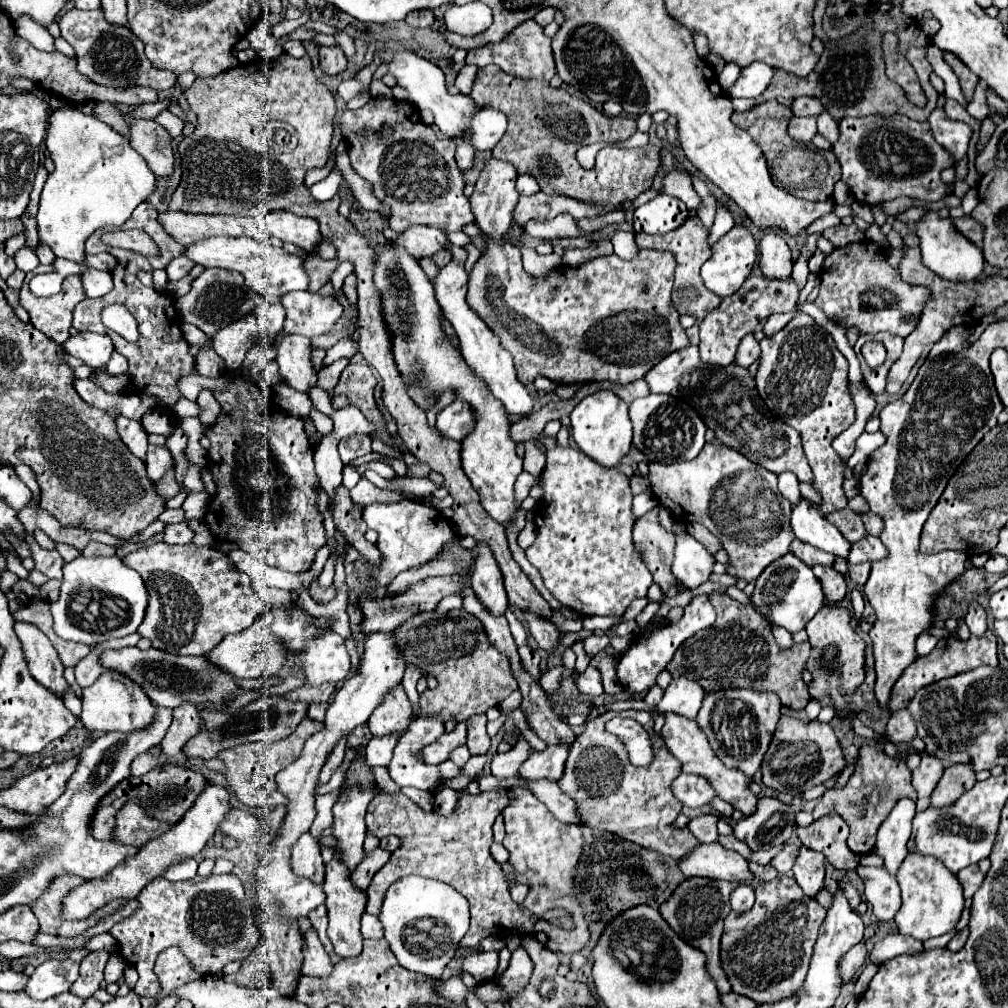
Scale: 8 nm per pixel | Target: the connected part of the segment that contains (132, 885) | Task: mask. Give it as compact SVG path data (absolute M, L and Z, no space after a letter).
M209 784L205 788L205 794L201 794L201 798L197 798L193 808L185 814L185 818L179 824L175 824L171 830L167 830L159 838L153 838L147 844L143 844L135 856L131 856L123 864L115 866L105 878L91 878L91 880L85 880L83 884L75 886L61 902L61 918L63 920L85 920L113 900L135 898L149 882L153 882L155 878L161 878L167 868L171 868L177 862L197 856L205 848L205 844L213 838L213 834L217 832L219 824L225 820L225 814L231 808L233 806L229 802L229 792L223 786Z

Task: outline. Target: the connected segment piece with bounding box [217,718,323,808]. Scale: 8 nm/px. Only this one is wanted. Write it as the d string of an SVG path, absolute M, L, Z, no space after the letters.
M305 718L301 722L301 726L289 736L289 738L283 738L279 742L273 742L273 744L265 744L265 742L249 742L249 744L241 744L241 746L233 746L233 748L227 748L223 752L217 754L217 758L225 764L223 768L223 776L229 784L229 790L237 796L237 800L243 804L243 806L265 806L265 808L275 808L279 804L285 804L287 798L277 790L275 786L275 774L279 770L283 770L285 766L289 766L291 762L295 762L301 754L301 746L305 744L305 740L315 734L317 730L321 730L321 722L319 720L311 720L311 718Z

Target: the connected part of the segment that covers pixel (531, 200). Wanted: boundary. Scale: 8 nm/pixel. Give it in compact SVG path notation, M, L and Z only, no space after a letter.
M539 192L535 196L521 196L519 204L513 212L513 220L519 226L525 226L527 220L547 220L555 218L559 214L571 214L573 218L593 218L593 216L603 216L609 210L601 210L597 206L589 206L587 202L577 202L573 198L565 196L549 196L545 192Z

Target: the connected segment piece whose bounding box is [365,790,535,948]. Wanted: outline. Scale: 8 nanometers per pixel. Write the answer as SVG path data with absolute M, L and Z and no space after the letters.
M511 790L483 792L481 796L465 794L459 800L459 814L443 818L435 812L425 814L413 800L409 800L401 792L377 794L367 808L367 834L373 834L377 838L395 834L403 840L403 844L399 850L395 850L395 854L391 854L391 860L373 876L367 888L367 912L379 916L387 888L401 876L419 874L425 878L441 880L467 898L471 906L471 928L461 940L461 948L477 948L479 942L487 936L505 938L513 934L531 934L535 918L525 914L521 906L511 900L505 874L489 854L491 826L495 818L509 806L509 802Z

